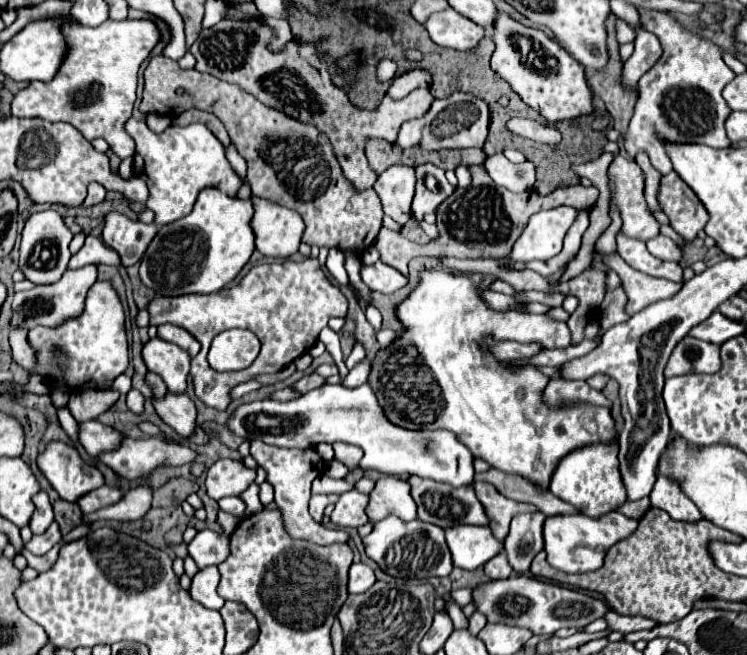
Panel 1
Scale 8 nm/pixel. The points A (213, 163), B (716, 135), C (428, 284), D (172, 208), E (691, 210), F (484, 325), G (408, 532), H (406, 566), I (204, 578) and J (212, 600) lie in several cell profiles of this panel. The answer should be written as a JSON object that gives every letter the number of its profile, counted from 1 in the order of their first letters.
{"A":1,"B":2,"C":3,"D":1,"E":4,"F":3,"G":5,"H":5,"I":6,"J":6}

